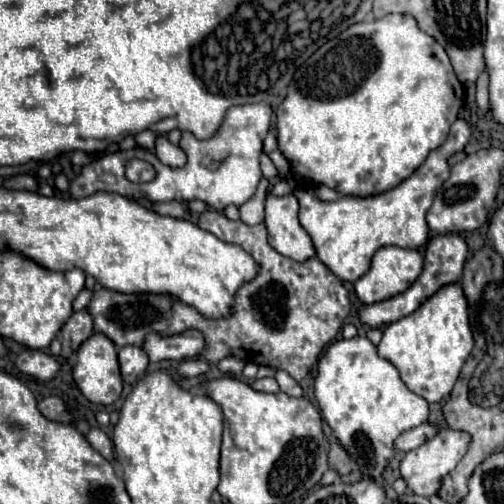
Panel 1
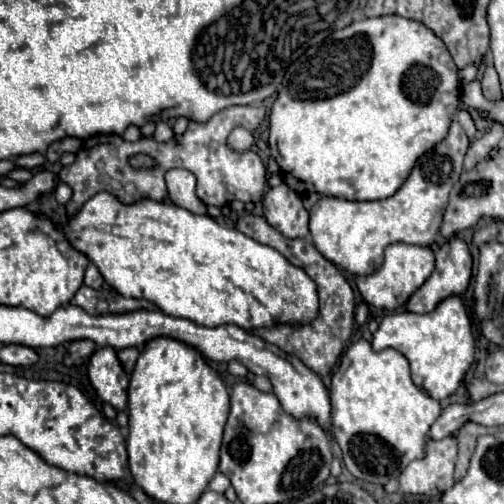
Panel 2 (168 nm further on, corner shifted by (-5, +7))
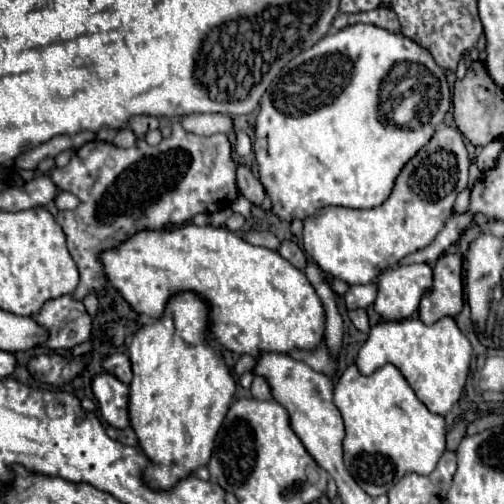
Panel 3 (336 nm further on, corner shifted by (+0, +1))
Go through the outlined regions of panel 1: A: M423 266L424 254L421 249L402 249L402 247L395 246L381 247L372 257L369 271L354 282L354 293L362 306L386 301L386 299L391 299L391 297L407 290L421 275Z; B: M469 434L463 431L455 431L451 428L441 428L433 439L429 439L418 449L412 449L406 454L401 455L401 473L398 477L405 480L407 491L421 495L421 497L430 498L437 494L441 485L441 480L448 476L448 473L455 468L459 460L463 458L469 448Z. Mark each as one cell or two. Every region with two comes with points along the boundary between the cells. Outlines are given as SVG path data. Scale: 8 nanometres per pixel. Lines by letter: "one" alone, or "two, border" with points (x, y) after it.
A: one
B: one

